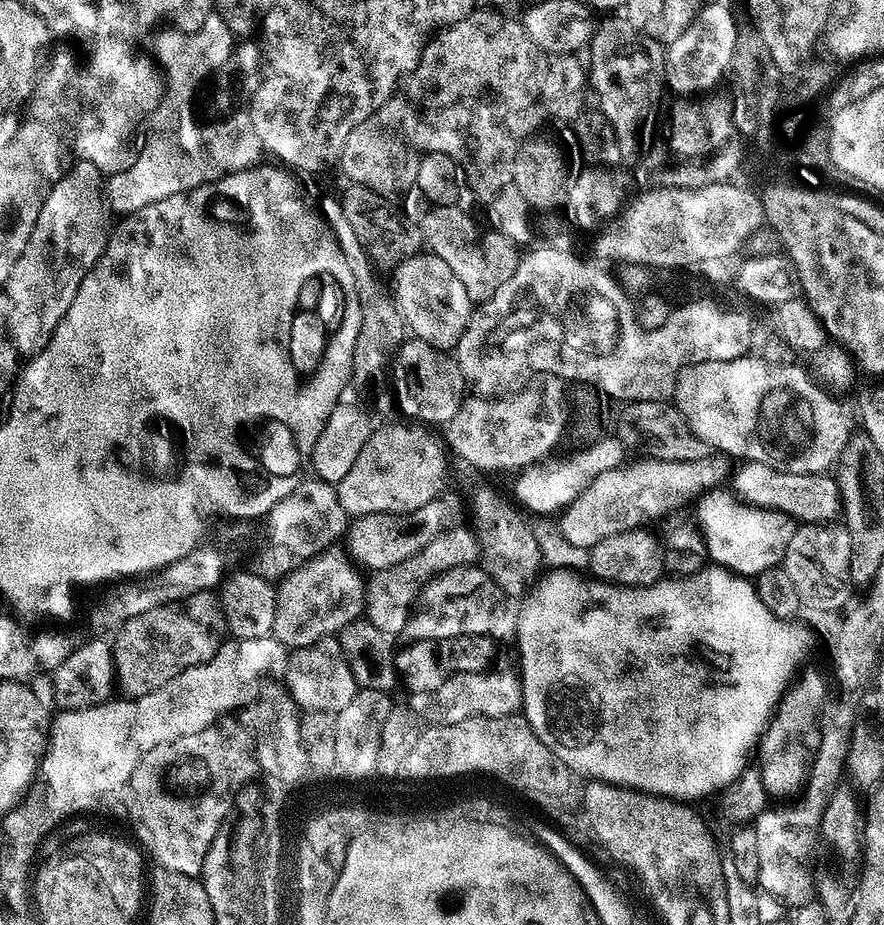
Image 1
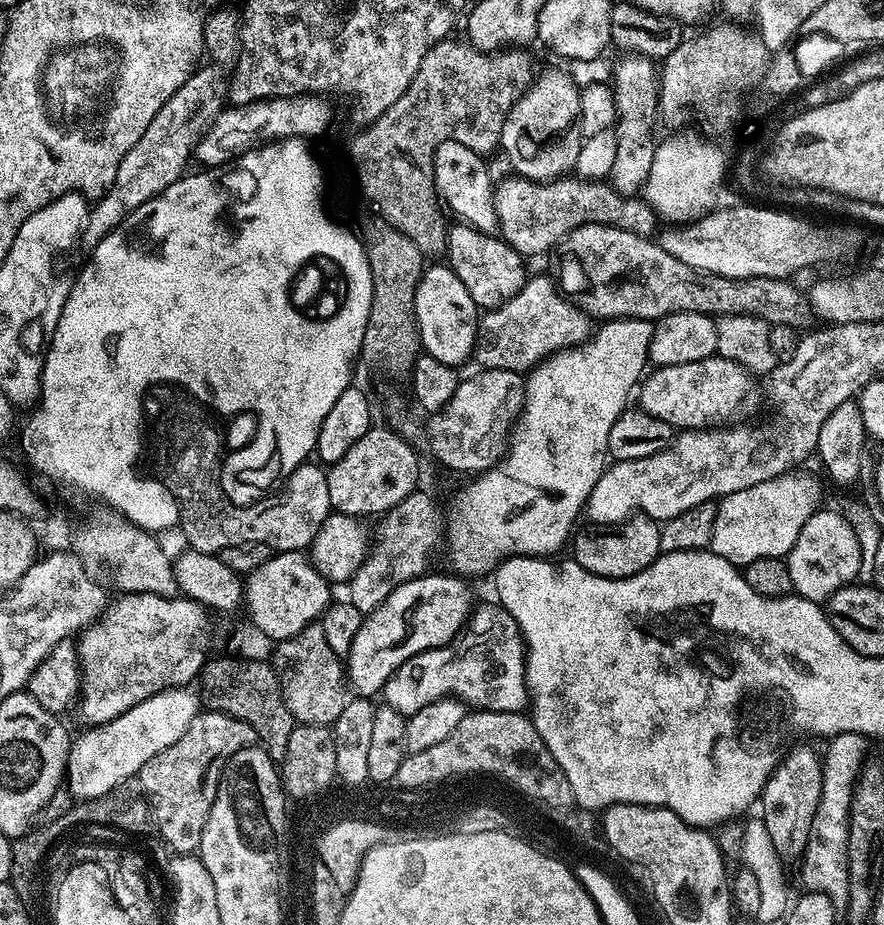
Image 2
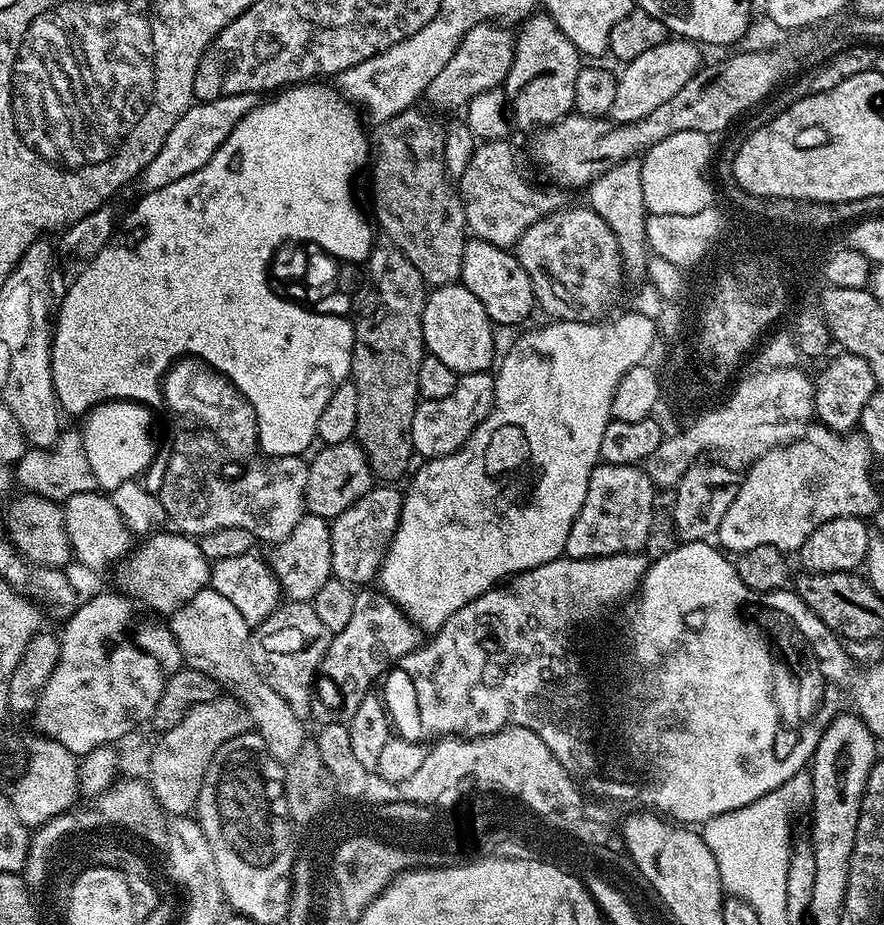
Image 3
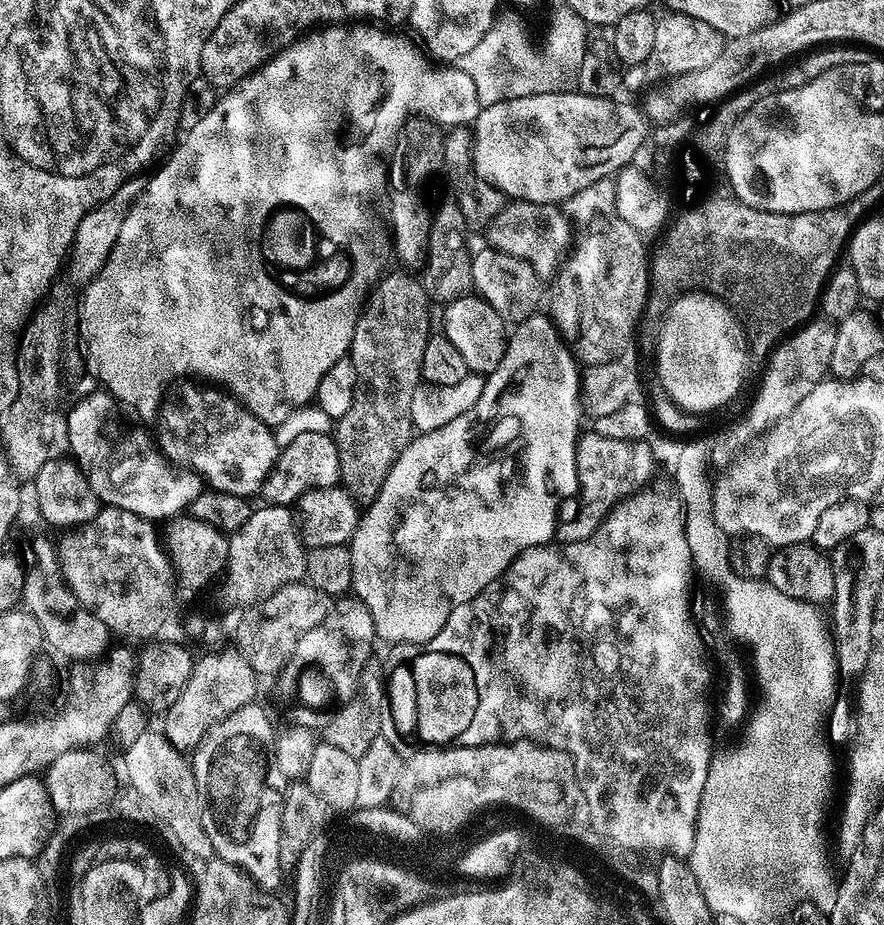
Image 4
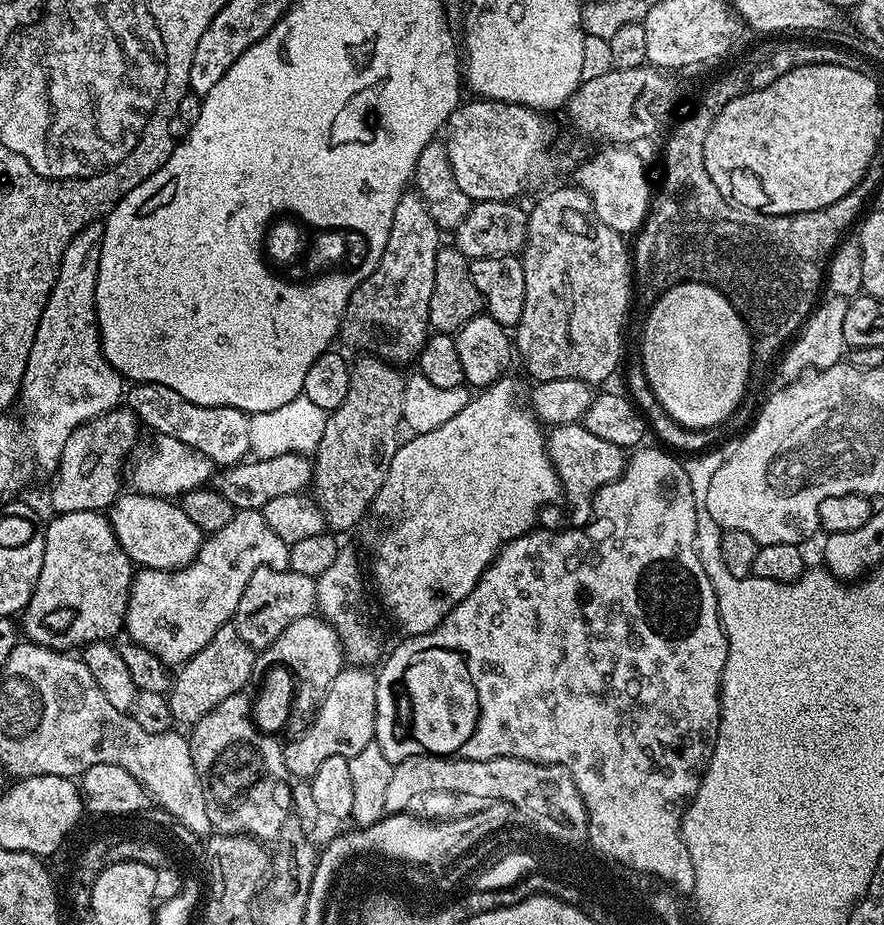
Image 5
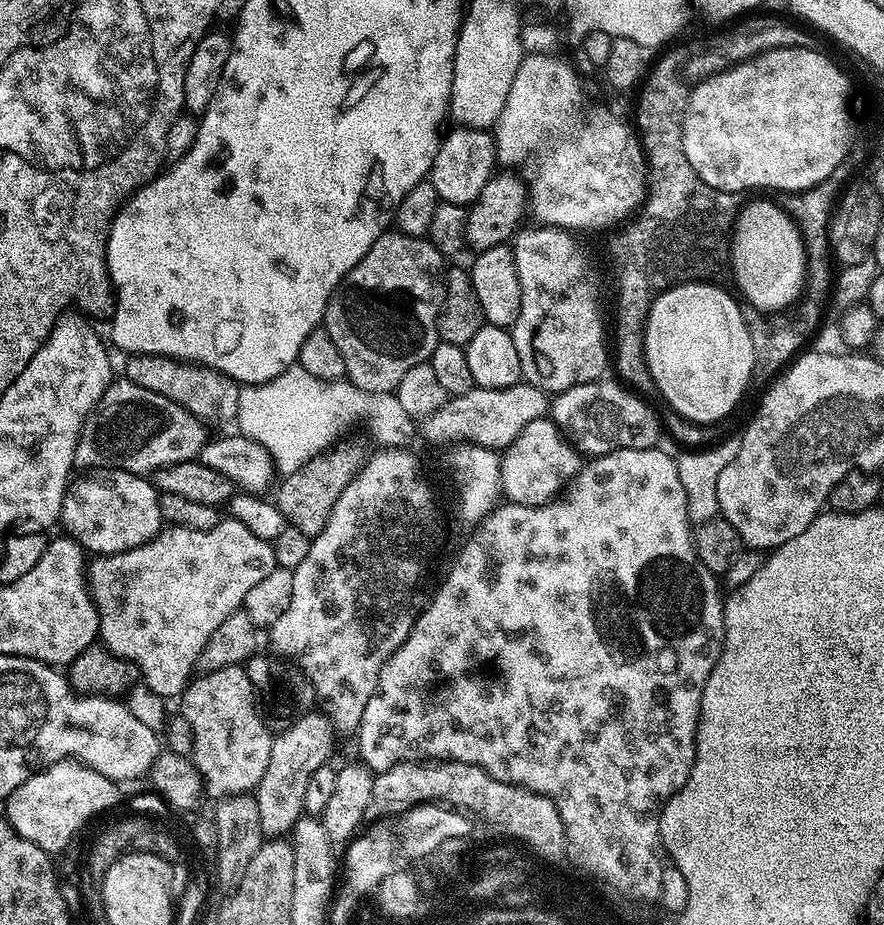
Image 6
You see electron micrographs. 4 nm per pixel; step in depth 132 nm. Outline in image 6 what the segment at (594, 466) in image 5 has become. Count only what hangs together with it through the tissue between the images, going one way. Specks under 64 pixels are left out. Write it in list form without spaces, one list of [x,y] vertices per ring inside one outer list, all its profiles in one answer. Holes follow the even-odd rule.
[[[551,419],[535,420],[512,439],[500,456],[503,495],[514,504],[546,504],[580,473],[581,467],[581,453],[565,443]]]

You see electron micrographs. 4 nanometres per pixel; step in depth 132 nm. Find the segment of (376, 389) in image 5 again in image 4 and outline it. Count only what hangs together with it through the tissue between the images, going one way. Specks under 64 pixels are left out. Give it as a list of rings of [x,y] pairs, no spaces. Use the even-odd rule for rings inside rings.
[[[389,271],[381,275],[367,297],[360,317],[356,320],[354,338],[348,348],[348,356],[356,375],[354,402],[350,402],[350,410],[346,410],[346,414],[342,414],[342,418],[334,424],[340,484],[360,506],[371,504],[378,490],[382,490],[382,482],[386,482],[386,474],[390,474],[390,466],[394,466],[398,454],[402,454],[402,450],[412,441],[414,435],[410,418],[410,398],[414,398],[414,390],[422,383],[420,367],[422,350],[426,350],[426,342],[430,335],[428,329],[430,301],[422,284],[415,277],[412,279],[408,277],[411,275],[407,271],[399,271],[392,273]]]

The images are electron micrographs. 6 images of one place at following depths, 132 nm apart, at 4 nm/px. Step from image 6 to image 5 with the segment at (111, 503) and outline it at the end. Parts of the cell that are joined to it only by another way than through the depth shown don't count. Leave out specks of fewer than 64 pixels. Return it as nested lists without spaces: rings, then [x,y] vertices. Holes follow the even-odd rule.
[[[125,491],[117,495],[106,515],[114,534],[131,558],[133,565],[170,572],[185,568],[200,552],[206,536],[180,508],[179,503],[162,496],[147,496],[141,492]]]

